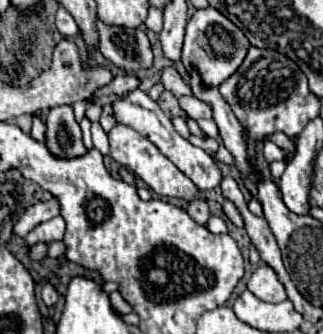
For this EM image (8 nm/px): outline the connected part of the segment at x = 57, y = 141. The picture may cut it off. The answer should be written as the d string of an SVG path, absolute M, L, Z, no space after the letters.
M69 105L53 107L47 115L47 147L57 157L81 157L87 153L79 123Z

